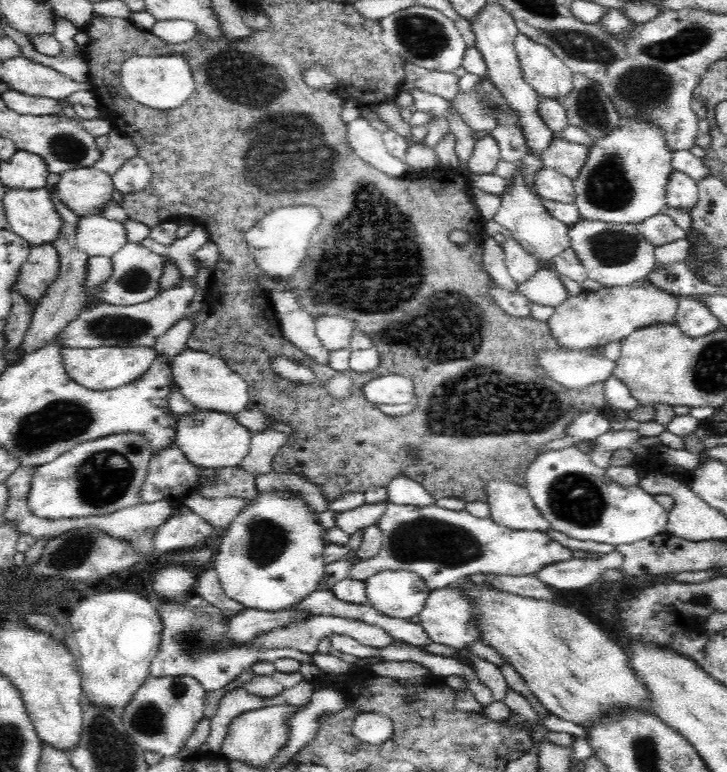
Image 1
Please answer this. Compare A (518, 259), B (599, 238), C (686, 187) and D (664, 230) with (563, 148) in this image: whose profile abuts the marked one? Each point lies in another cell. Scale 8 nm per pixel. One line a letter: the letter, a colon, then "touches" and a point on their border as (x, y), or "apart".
A: apart
B: apart
C: apart
D: apart

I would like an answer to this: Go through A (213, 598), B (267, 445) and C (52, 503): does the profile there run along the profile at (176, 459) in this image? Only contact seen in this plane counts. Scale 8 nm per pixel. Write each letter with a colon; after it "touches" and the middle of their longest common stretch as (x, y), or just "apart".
A: apart
B: apart
C: touches (145, 478)

